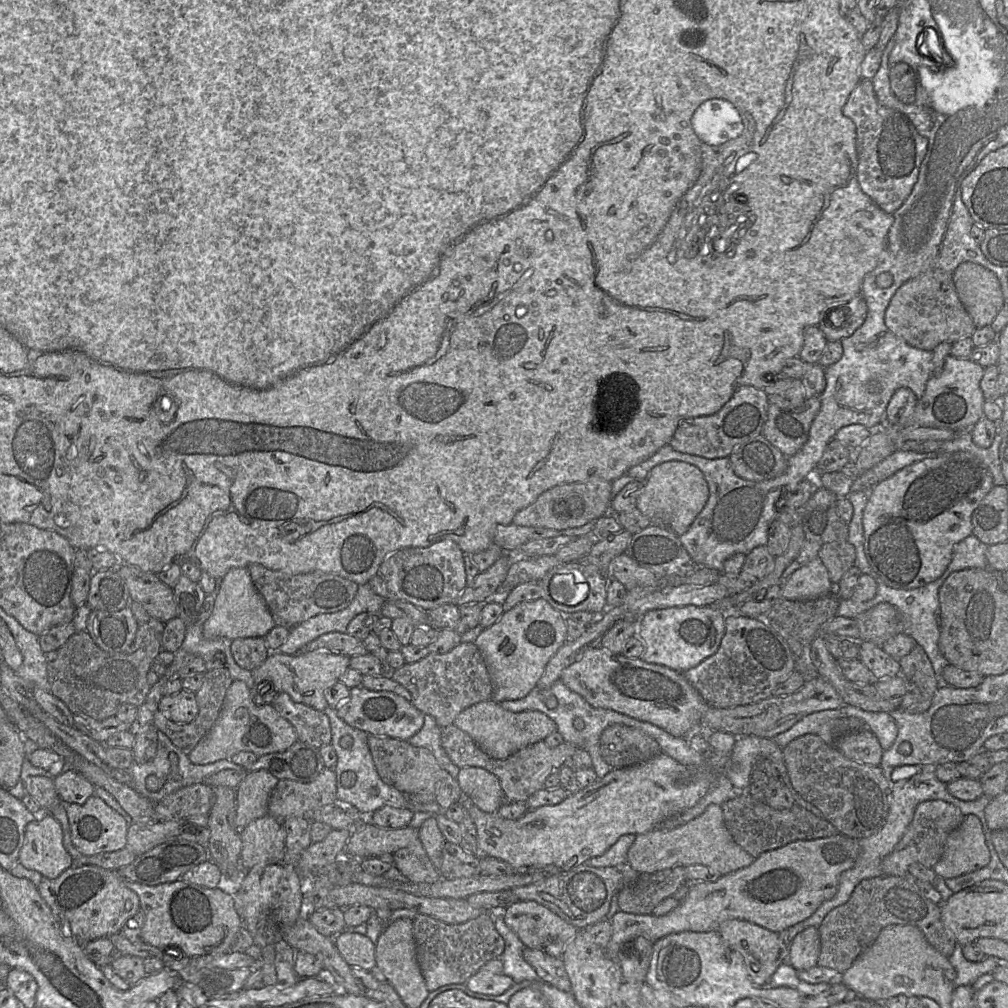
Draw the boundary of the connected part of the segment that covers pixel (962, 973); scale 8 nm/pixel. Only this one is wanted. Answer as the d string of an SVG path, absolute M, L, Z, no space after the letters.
M959 943L948 959L956 971L956 978L954 980L955 987L964 985L972 986L980 976L992 973L1002 963L996 957L985 957L980 962L969 961L963 956L962 946Z

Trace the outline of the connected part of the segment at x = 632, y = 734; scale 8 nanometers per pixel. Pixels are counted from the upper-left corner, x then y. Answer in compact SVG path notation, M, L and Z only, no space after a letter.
M613 724L603 730L599 749L603 760L613 768L634 766L661 753L656 740L622 724Z

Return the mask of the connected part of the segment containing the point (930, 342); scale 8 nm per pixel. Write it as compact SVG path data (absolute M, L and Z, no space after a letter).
M941 269L927 271L905 282L891 298L885 311L885 325L909 345L933 351L940 343L971 338L976 327L957 294L953 273Z

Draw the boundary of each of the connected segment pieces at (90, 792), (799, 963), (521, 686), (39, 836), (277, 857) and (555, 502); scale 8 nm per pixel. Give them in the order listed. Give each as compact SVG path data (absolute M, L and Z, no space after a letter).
M72 768L53 778L55 789L65 804L83 805L94 795L95 786Z
M808 927L796 934L788 946L787 962L797 971L817 965L820 954L820 935L816 927Z
M543 598L522 602L502 614L500 619L484 629L474 644L480 650L492 680L492 697L497 703L522 699L535 687L557 650L566 642L565 615Z
M51 814L35 816L26 826L18 862L48 879L73 867L74 860L63 845L61 826Z
M266 814L241 829L240 838L242 870L282 863L286 849L286 831L282 821Z
M589 480L555 486L542 493L534 503L517 512L512 524L554 530L581 527L610 512L611 489L612 483L606 480Z

